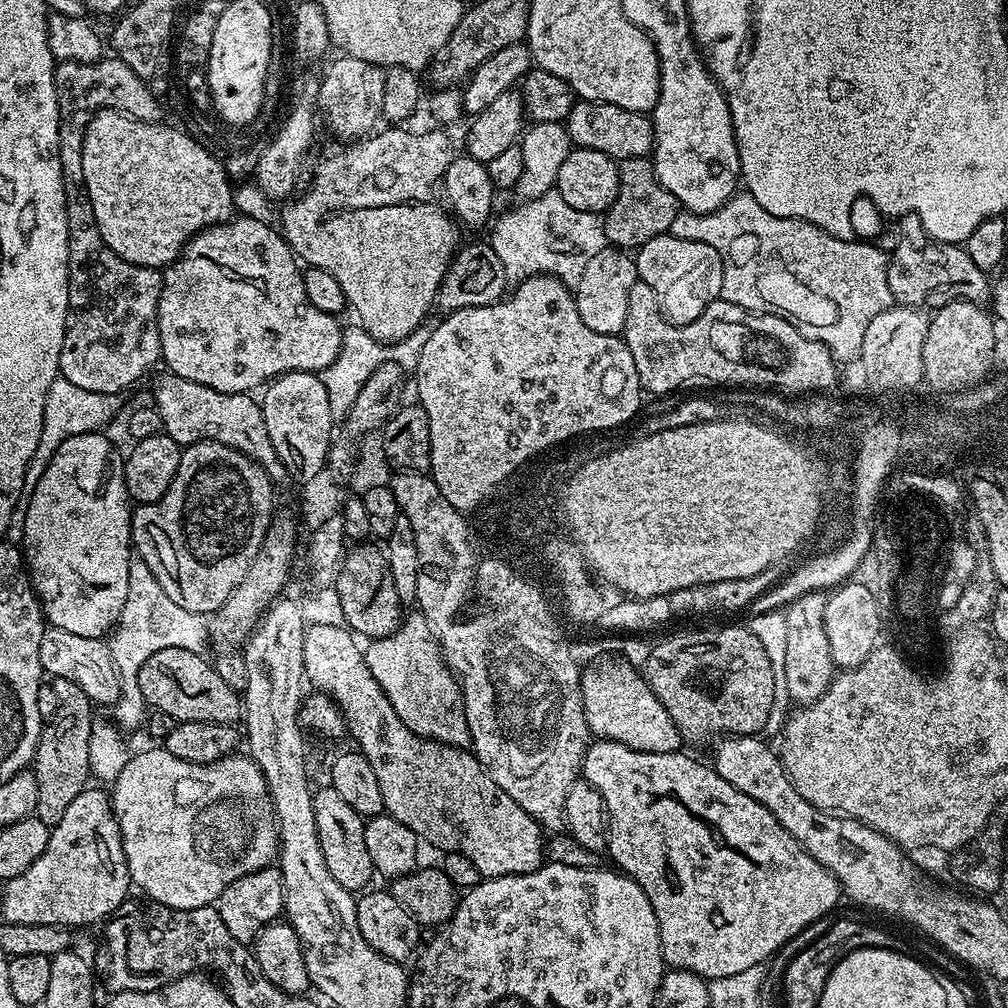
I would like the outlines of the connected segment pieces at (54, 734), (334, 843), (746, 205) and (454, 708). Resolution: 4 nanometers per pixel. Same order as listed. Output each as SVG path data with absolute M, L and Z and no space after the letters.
M55 678L51 681L54 694L58 694L60 705L51 720L41 727L40 741L36 747L34 771L38 778L38 802L35 815L50 829L62 822L70 802L78 798L90 784L90 734L94 723L94 705L92 699L74 686L66 678Z
M331 786L317 787L312 794L314 806L314 826L318 826L318 842L322 846L322 858L326 858L326 870L342 886L353 894L360 894L369 887L374 877L370 854L366 850L365 817L358 814L338 795L338 790Z
M734 194L713 212L681 214L676 218L675 227L685 237L708 243L715 250L724 248L724 252L736 252L736 256L727 256L724 260L726 299L732 304L773 312L775 316L787 316L807 340L825 344L837 361L855 361L862 350L862 334L866 334L866 326L870 326L870 321L882 314L882 310L893 307L887 251L884 253L870 244L872 242L861 242L856 238L839 240L805 220L770 214L762 210L762 206L758 206L756 199L750 195Z
M413 612L405 615L394 635L371 640L365 645L367 664L399 720L408 729L443 744L467 747L471 740L459 681L448 669L435 629L423 612Z

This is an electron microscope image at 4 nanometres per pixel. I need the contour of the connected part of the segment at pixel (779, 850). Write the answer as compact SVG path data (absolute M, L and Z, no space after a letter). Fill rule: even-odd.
M597 739L595 742L589 743L588 745L588 752L584 755L582 776L583 779L593 784L594 787L600 791L604 799L604 811L608 818L608 847L606 852L607 855L612 855L613 862L611 861L611 863L615 865L619 871L623 872L624 875L629 876L631 880L638 882L638 886L642 886L646 898L650 898L650 906L654 906L654 918L658 918L660 945L664 951L665 965L671 966L676 970L693 972L711 982L718 978L726 978L730 974L742 974L742 970L759 968L765 963L763 960L766 960L766 962L771 961L779 950L795 939L800 932L806 930L806 928L810 927L816 920L822 919L833 911L831 908L834 907L839 900L842 900L842 889L840 883L837 882L837 880L782 827L782 825L780 825L778 818L774 818L774 814L770 814L770 810L766 810L766 806L754 802L754 798L750 798L746 794L742 794L742 790L730 786L730 782L726 782L726 778L722 778L711 763L703 764L702 761L695 760L692 756L684 755L685 753L683 751L672 753L639 752L636 749L631 749L630 746L620 741ZM686 806L688 806L692 812L696 812L696 814L704 816L706 820L710 820L710 824L718 826L720 832L728 838L730 844L738 844L738 848L740 848L742 852L746 852L748 858L752 858L752 864L742 864L742 880L746 878L746 886L742 886L740 890L746 894L746 898L738 898L738 908L722 910L718 916L712 916L712 918L708 918L708 912L706 912L706 910L704 910L704 914L702 914L700 918L692 918L692 916L690 916L686 910L682 910L682 908L666 908L662 902L666 902L666 896L668 896L670 888L666 886L666 882L652 882L652 878L662 878L662 876L664 876L664 868L654 868L654 866L652 866L652 862L654 862L654 840L656 840L656 850L658 850L660 846L666 848L666 846L664 846L664 840L666 840L666 836L670 834L670 820L672 820L670 816L672 816L672 812L674 812L674 816L682 816L682 812L686 810Z

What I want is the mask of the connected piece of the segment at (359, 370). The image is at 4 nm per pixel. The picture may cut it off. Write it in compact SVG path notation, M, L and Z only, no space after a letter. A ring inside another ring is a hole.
M363 326L355 327L345 327L343 329L344 337L342 338L338 358L334 358L334 362L329 368L325 368L322 373L322 379L326 386L326 398L330 398L330 410L333 417L336 418L344 418L348 415L348 411L354 406L355 398L358 397L359 391L365 386L367 379L384 363L392 361L401 370L414 370L418 366L422 346L426 346L426 342L430 339L432 333L431 327L421 326L415 328L404 340L385 347L381 341L375 340Z

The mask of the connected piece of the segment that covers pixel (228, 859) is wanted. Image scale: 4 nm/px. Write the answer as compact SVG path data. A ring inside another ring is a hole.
M163 746L152 747L156 748L150 749L149 752L140 752L137 756L136 753L129 755L122 774L118 774L118 778L110 788L112 813L116 815L116 821L120 827L120 837L128 863L128 875L131 883L135 887L137 884L148 895L145 897L149 901L165 904L168 908L177 908L178 910L207 908L215 905L216 901L220 899L222 890L226 890L226 886L230 886L230 882L242 878L246 874L267 868L277 859L280 851L280 831L276 825L276 816L273 814L272 799L268 793L268 780L252 757L247 754L223 756L221 760L215 760L212 764L195 764L186 762L182 758L174 758L174 754L170 754Z

